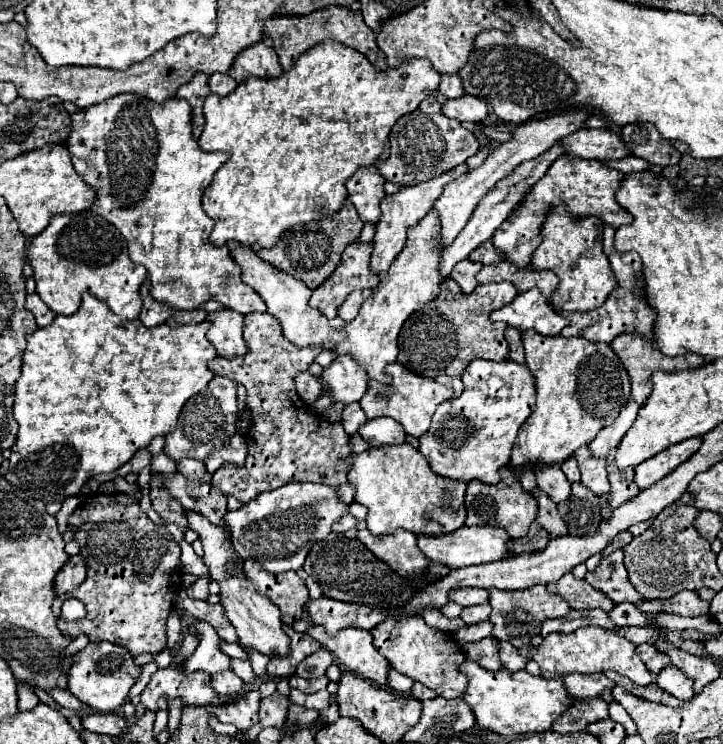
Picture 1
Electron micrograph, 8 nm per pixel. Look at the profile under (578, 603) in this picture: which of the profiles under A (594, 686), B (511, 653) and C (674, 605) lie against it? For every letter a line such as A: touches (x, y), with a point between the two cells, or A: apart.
A: apart
B: apart
C: apart

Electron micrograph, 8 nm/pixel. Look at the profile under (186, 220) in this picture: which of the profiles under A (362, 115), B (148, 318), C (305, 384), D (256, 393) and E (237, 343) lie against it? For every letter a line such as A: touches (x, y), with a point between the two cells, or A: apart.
A: touches (207, 186)
B: touches (156, 298)
C: apart
D: touches (254, 312)
E: touches (234, 310)

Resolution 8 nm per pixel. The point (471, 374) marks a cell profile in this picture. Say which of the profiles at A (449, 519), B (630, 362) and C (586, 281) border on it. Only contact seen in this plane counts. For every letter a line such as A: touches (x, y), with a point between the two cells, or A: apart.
A: touches (437, 473)
B: apart
C: apart

